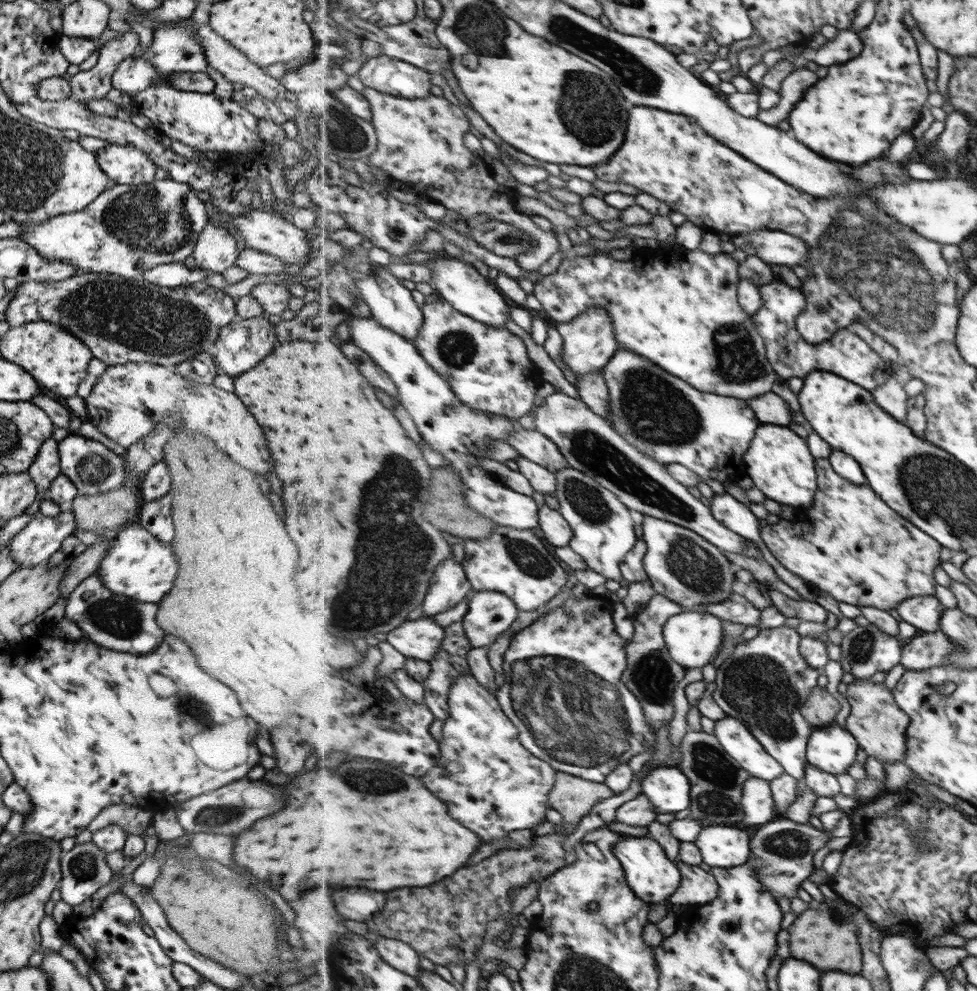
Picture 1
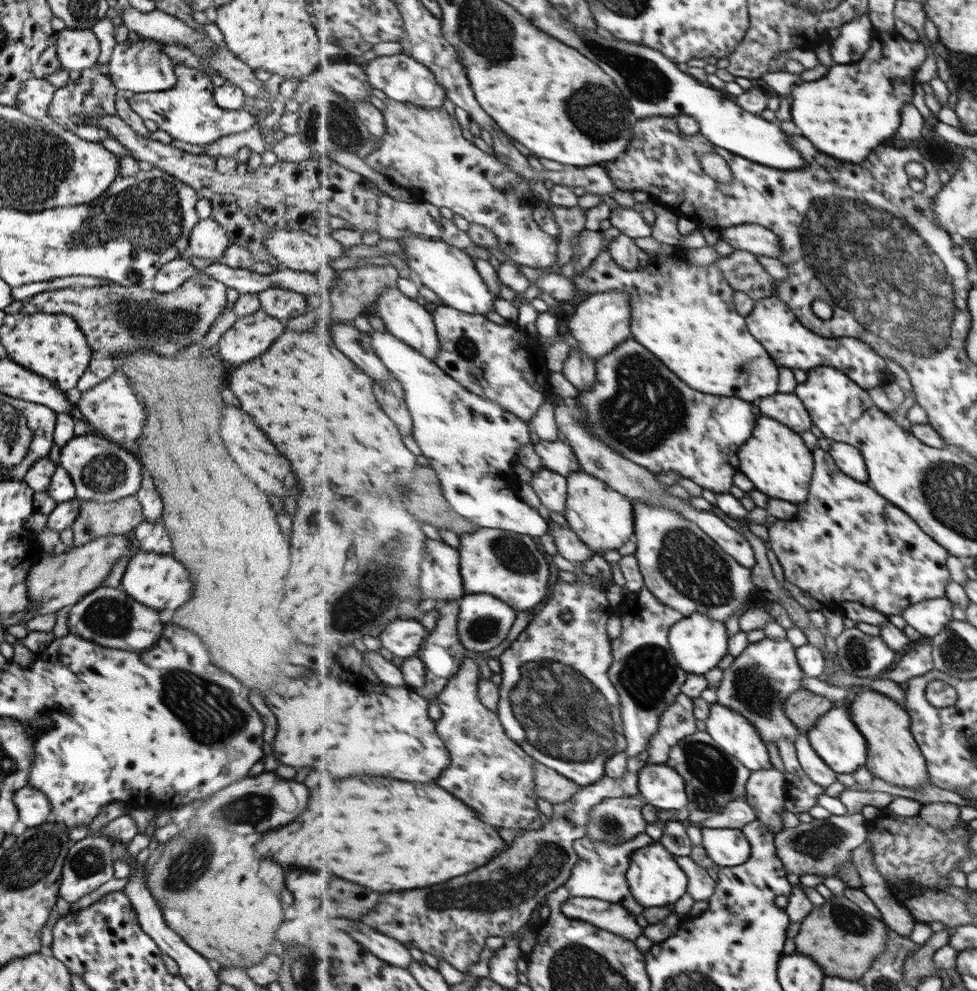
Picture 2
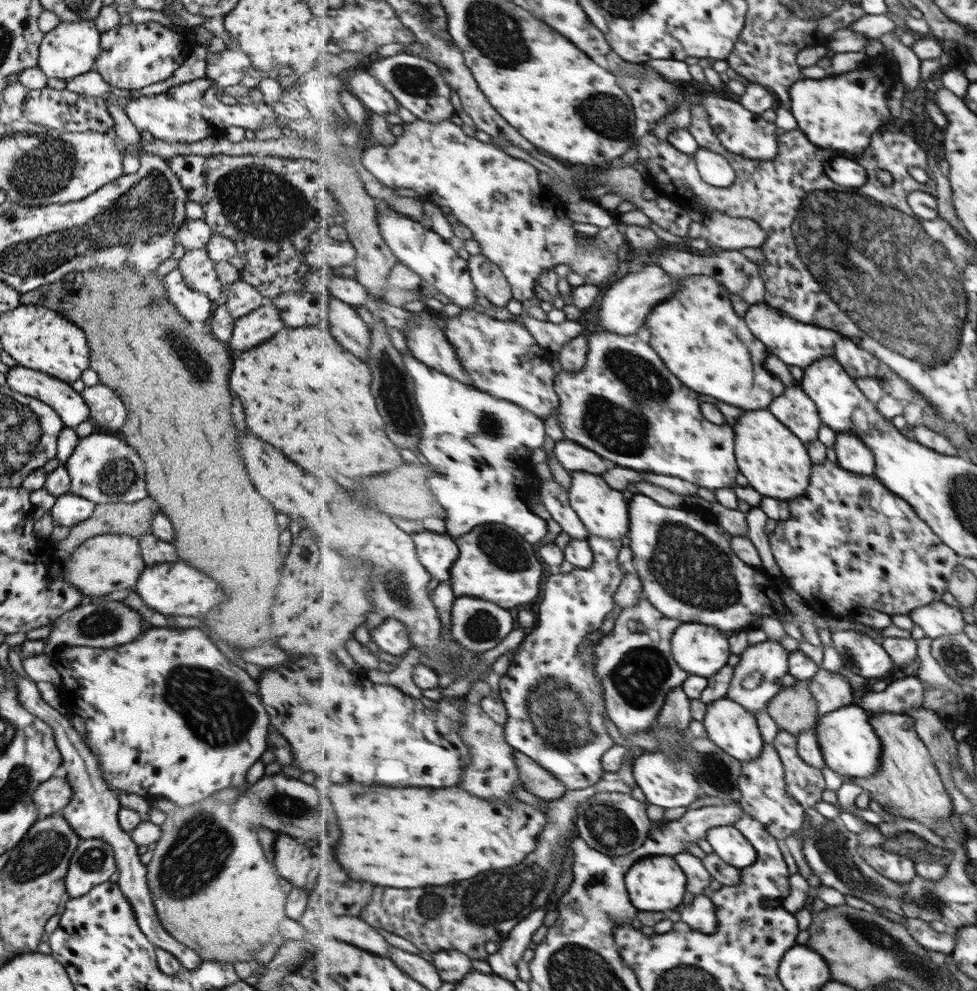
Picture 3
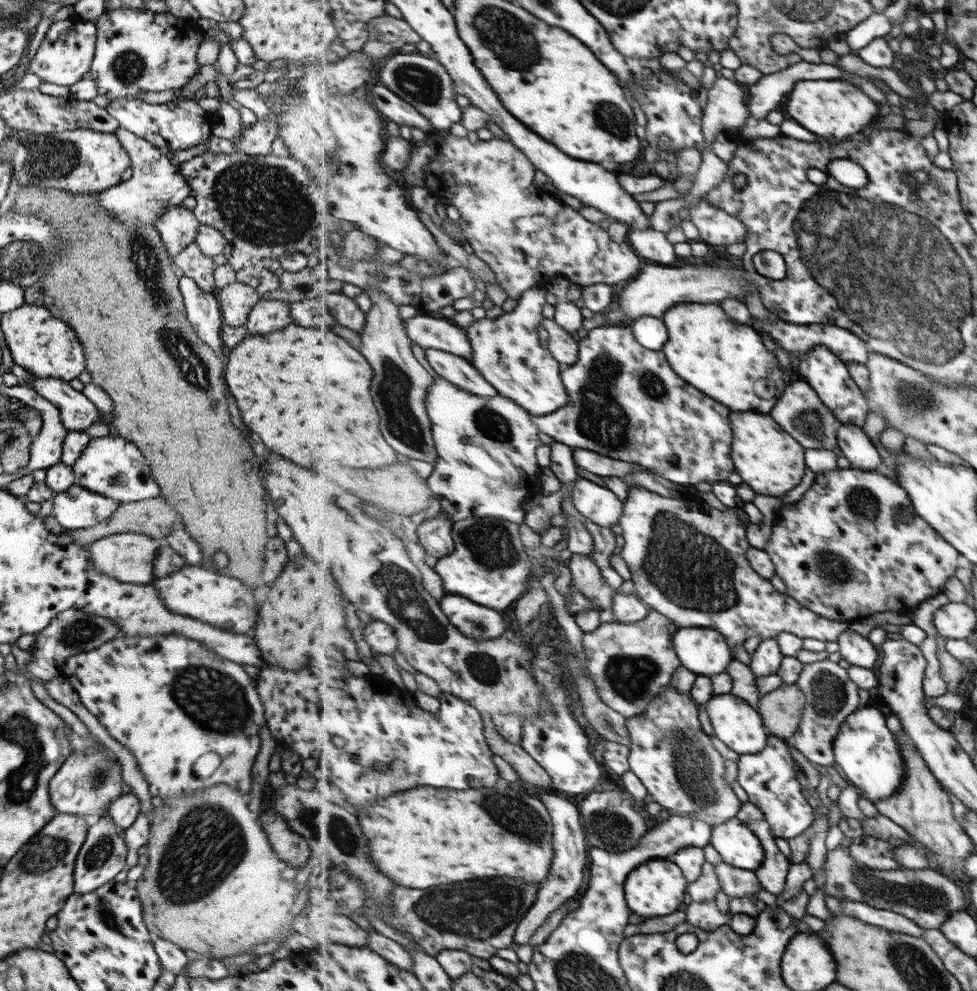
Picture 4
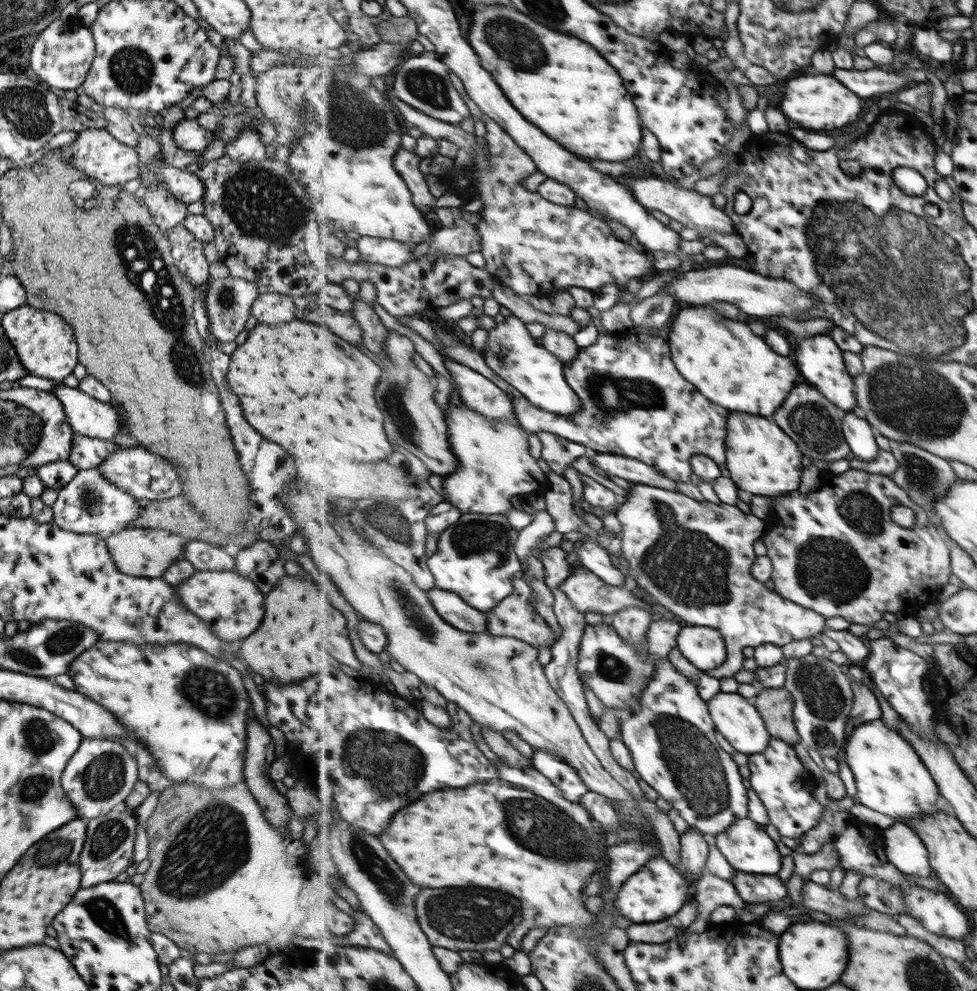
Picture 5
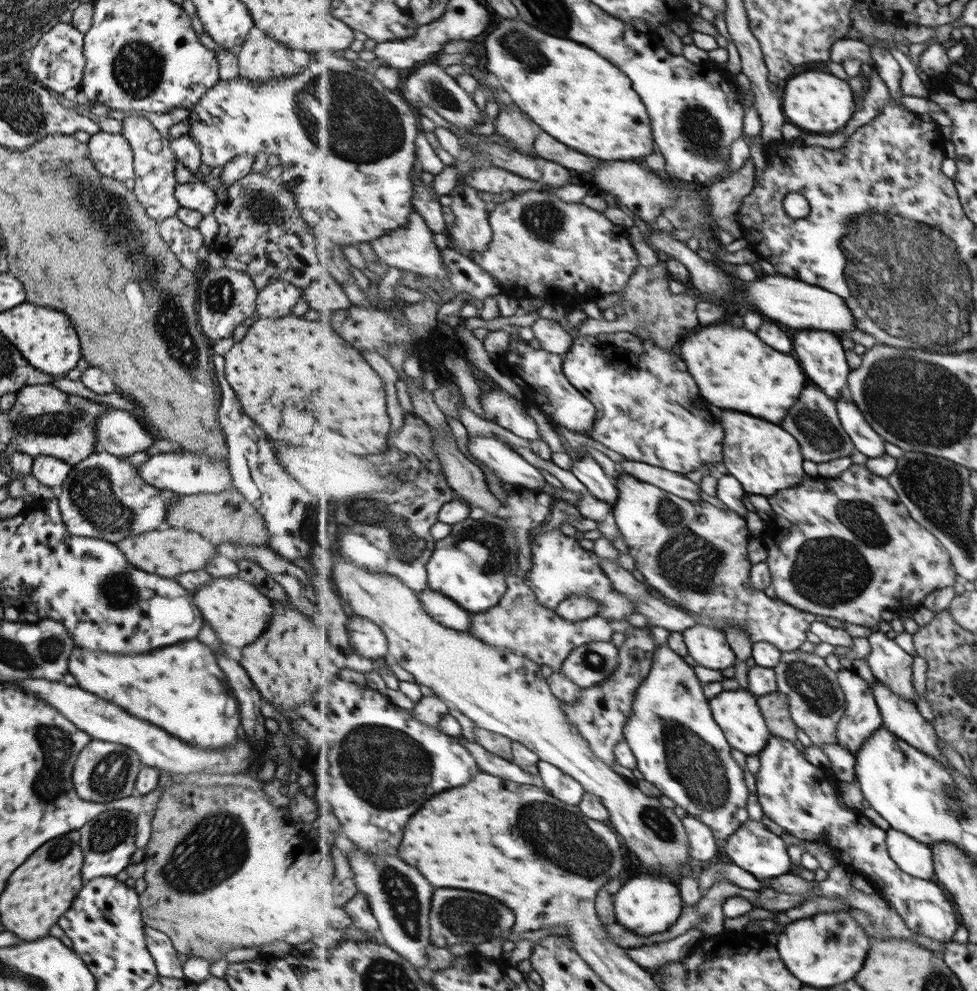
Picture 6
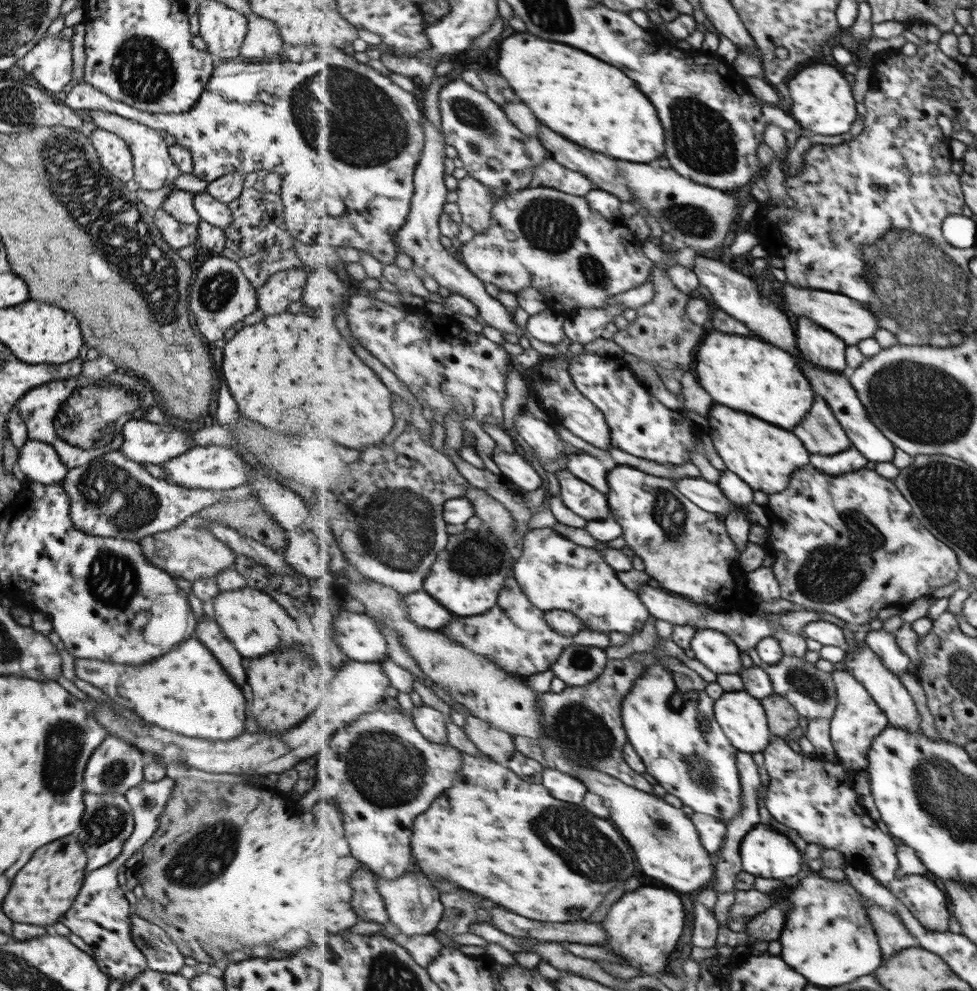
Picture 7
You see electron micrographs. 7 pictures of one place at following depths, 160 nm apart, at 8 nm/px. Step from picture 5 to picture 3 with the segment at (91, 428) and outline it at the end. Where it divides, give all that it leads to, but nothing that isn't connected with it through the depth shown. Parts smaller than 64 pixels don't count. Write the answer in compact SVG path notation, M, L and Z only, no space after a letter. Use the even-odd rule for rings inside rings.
M17 364L14 367L9 367L5 376L5 384L11 390L24 394L25 396L32 396L48 407L51 407L57 413L57 416L61 419L65 427L75 429L77 424L81 424L81 422L88 420L88 406L85 404L80 393L75 392L71 388L70 383L63 382L62 380L39 371L23 368Z

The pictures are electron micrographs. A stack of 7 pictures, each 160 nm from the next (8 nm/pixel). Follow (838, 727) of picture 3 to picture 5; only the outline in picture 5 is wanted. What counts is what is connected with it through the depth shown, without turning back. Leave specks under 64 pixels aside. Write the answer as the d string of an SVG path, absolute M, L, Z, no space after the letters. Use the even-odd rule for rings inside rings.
M880 719L856 726L846 741L844 753L845 760L855 775L858 786L857 801L861 804L890 816L895 823L912 822L914 818L924 818L926 814L938 812L938 804L943 796L930 769L922 762L922 758L906 737L900 732L889 730Z

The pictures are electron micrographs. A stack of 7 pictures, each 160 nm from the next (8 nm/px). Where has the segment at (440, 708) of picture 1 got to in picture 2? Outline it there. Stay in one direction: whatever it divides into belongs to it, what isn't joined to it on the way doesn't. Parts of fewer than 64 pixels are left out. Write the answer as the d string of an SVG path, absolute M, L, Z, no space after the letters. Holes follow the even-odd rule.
M448 600L441 602L437 607L438 619L436 621L435 629L427 636L425 643L422 646L420 659L426 666L426 685L423 686L419 692L423 696L429 694L436 694L436 699L431 701L432 704L437 704L437 695L443 692L443 689L448 685L448 682L459 672L460 666L465 660L465 647L460 641L458 633L459 628L459 614L461 614L460 601Z

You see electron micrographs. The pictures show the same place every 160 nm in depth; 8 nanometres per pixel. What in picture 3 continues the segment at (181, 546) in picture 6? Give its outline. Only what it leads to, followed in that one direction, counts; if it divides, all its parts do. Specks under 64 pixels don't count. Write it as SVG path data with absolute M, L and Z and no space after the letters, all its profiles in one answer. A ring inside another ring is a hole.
M105 534L85 540L69 556L69 560L60 563L64 579L71 583L86 597L97 598L101 595L119 595L135 586L137 577L146 564L137 546L137 539L125 534Z

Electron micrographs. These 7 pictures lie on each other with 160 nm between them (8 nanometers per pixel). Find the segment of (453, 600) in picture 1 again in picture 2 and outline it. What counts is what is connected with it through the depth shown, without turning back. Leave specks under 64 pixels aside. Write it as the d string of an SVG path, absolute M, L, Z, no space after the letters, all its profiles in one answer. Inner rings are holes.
M427 540L422 558L420 587L423 598L434 598L439 605L465 596L460 553L439 540Z

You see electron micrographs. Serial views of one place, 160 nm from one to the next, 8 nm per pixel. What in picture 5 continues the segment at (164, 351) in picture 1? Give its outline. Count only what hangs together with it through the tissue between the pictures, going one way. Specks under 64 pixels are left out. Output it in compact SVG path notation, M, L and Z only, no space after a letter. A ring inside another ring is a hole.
M182 224L171 228L166 237L170 242L170 255L177 271L185 275L192 285L205 286L210 277L208 262L203 257L202 242Z

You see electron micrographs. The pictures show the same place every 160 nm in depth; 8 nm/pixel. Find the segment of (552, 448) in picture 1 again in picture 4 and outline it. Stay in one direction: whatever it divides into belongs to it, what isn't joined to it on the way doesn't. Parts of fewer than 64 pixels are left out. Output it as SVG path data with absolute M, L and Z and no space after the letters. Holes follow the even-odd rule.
M574 448L576 465L585 471L597 475L599 477L617 477L625 478L629 474L633 474L639 466L629 464L629 462L621 462L601 453L587 450L585 448Z

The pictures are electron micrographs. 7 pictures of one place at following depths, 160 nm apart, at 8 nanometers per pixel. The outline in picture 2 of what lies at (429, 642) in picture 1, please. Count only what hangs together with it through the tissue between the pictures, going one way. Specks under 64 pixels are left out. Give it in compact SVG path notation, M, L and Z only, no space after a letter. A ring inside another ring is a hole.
M401 618L381 630L378 638L382 646L394 657L407 659L419 656L429 634L431 632L428 632L427 628L419 621Z

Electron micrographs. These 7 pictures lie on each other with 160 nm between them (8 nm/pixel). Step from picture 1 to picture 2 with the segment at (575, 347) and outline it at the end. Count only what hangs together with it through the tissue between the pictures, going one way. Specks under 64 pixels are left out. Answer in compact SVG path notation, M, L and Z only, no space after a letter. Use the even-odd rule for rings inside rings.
M623 291L592 294L577 306L567 325L571 336L580 342L583 352L597 362L598 358L614 351L627 339L633 338L630 296Z

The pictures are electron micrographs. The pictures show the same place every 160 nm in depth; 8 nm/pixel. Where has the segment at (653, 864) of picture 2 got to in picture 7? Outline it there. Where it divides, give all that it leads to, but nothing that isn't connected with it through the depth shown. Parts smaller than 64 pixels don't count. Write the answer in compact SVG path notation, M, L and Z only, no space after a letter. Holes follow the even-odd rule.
M643 886L635 892L625 894L617 904L613 904L611 914L601 923L608 932L606 947L617 955L627 957L627 965L647 975L665 975L670 972L669 959L677 952L677 944L685 932L687 912L676 890L669 892L667 888L663 890Z

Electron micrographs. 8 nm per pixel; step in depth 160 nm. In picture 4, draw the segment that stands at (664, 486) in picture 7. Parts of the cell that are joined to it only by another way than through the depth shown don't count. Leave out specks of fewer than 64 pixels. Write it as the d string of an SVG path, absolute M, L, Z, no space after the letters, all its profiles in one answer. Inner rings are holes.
M639 486L629 492L628 499L624 502L623 517L618 523L625 540L621 556L631 572L635 593L652 610L667 616L675 624L679 624L680 628L691 626L719 630L726 636L731 650L735 650L735 646L743 646L753 636L759 636L762 640L777 639L782 632L796 634L799 638L838 642L839 635L848 630L850 623L824 618L787 593L777 592L769 579L763 578L752 567L747 558L747 551L752 546L747 536L750 523L745 523L739 518L739 512L735 507L731 507L727 512L721 512L709 506L700 494L691 496L691 500L699 506L699 510L695 508L687 510L689 508L687 502L665 498L657 492ZM671 528L677 528L679 532L671 532ZM689 536L697 536L699 546Z

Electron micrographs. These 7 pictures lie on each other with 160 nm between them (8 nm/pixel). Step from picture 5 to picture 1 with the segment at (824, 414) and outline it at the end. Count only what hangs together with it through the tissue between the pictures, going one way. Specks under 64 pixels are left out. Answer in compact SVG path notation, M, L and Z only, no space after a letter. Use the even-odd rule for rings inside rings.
M769 392L749 401L762 423L778 424L789 427L793 421L793 410L789 401L775 392Z

